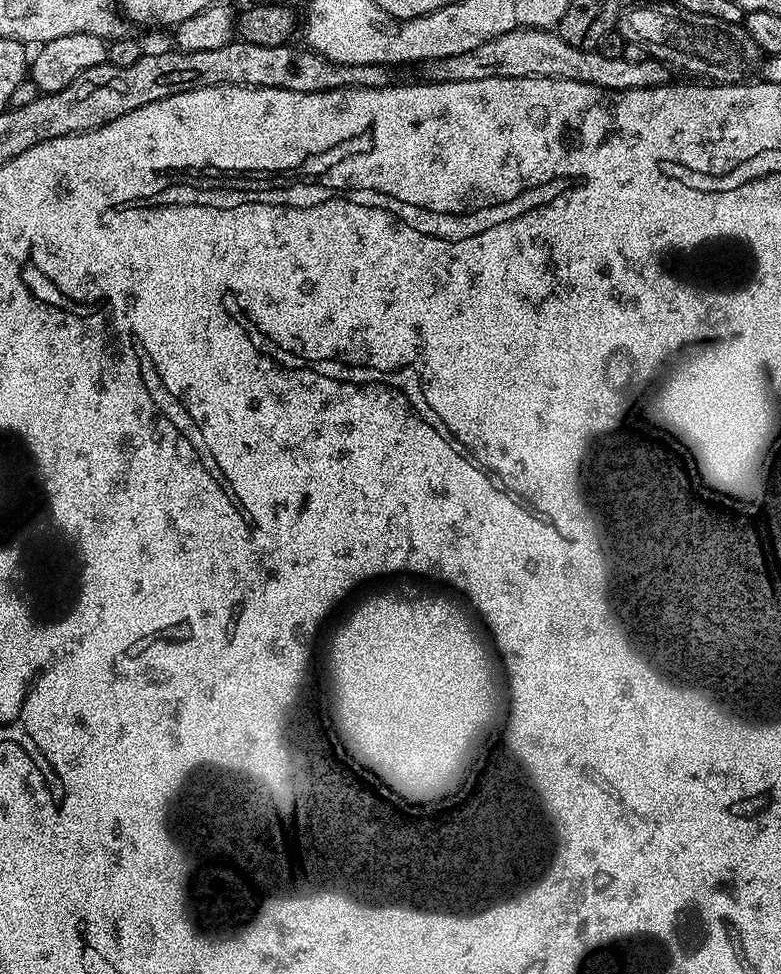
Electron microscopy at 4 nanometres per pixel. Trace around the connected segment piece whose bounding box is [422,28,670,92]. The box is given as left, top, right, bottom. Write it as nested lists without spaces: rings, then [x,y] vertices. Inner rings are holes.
[[[519,28],[498,38],[490,38],[490,42],[474,46],[474,50],[466,54],[454,54],[441,60],[425,60],[422,69],[423,79],[434,84],[474,82],[478,78],[558,78],[621,92],[631,88],[657,88],[660,84],[669,83],[670,69],[663,60],[643,59],[627,60],[624,56],[607,56],[604,50],[578,50],[578,46],[570,46],[570,42],[547,28]]]

